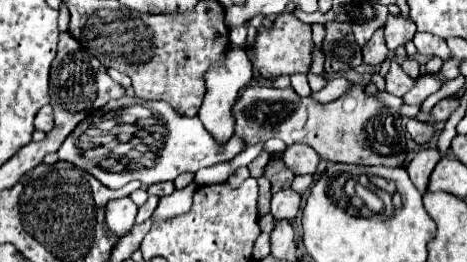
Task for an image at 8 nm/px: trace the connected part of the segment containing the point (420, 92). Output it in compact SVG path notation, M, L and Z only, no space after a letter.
M421 77L421 79L417 81L417 85L415 85L409 93L403 95L403 103L405 103L405 105L421 105L431 93L439 91L439 87L441 87L441 83L439 83L437 79Z

